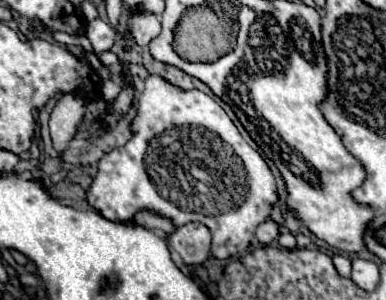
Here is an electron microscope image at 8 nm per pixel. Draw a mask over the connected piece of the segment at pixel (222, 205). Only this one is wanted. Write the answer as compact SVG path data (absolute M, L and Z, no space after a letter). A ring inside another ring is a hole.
M151 74L145 78L145 90L139 94L137 114L133 116L129 130L129 142L99 160L97 176L85 194L87 204L111 222L133 222L135 214L141 210L163 216L171 220L173 226L201 222L213 234L213 258L227 260L243 254L255 236L255 228L265 222L277 202L277 188L269 166L241 138L225 110L205 92L181 90L165 78Z

